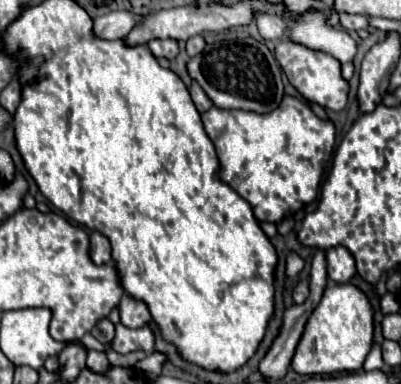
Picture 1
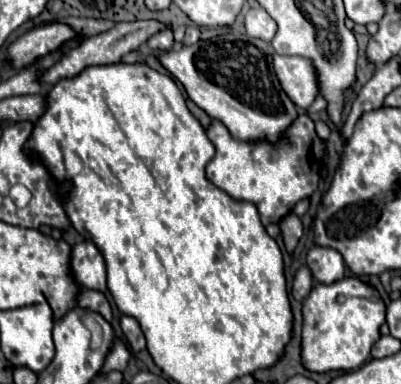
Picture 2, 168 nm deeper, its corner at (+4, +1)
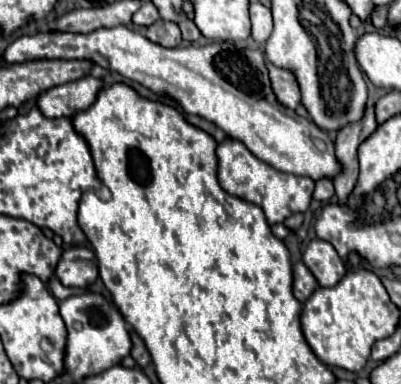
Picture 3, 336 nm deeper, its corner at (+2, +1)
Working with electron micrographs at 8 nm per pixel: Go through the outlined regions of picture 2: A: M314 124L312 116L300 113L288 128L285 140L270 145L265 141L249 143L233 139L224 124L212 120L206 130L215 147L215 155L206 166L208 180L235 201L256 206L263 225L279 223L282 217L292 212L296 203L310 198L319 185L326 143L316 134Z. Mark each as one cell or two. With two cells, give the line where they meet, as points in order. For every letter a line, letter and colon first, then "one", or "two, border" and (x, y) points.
A: one

